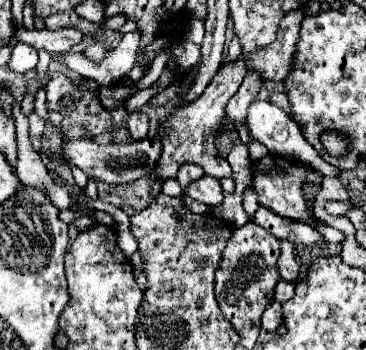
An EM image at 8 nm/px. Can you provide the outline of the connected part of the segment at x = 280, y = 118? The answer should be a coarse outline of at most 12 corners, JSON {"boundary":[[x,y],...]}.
{"boundary":[[272,102],[248,108],[250,136],[272,154],[296,156],[324,176],[340,170],[320,158],[296,122]]}

